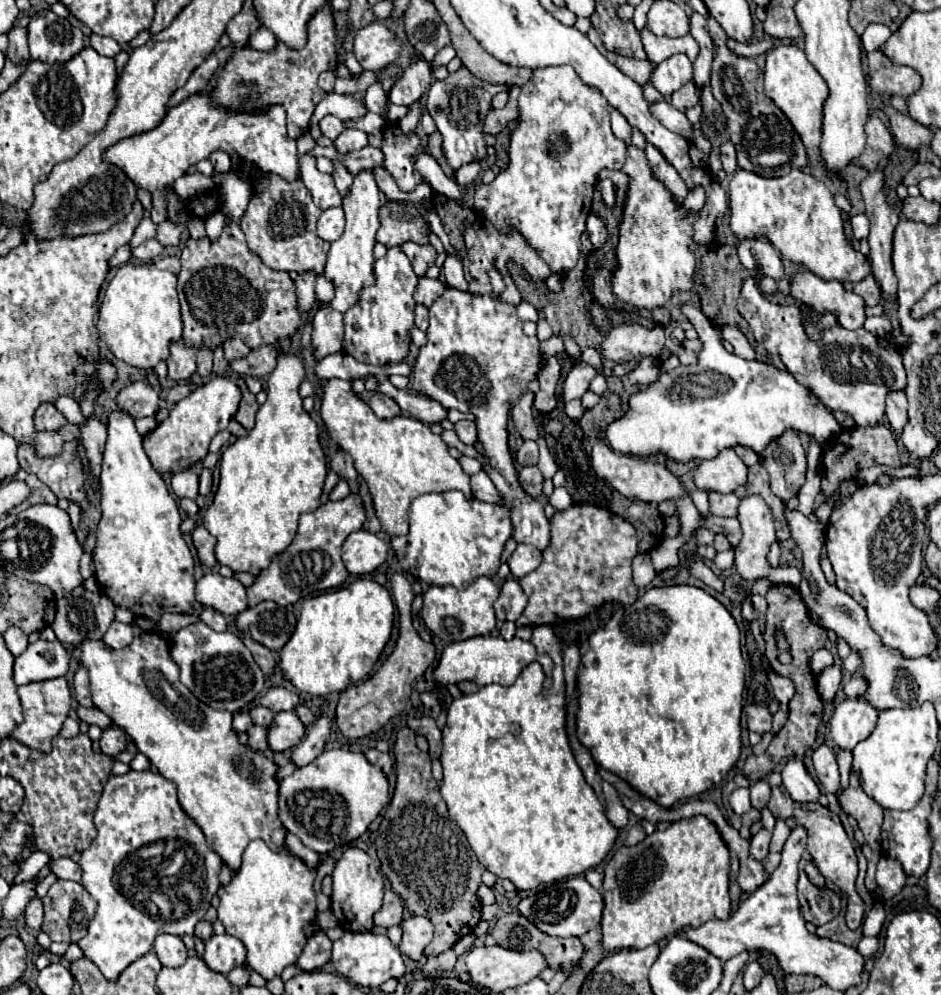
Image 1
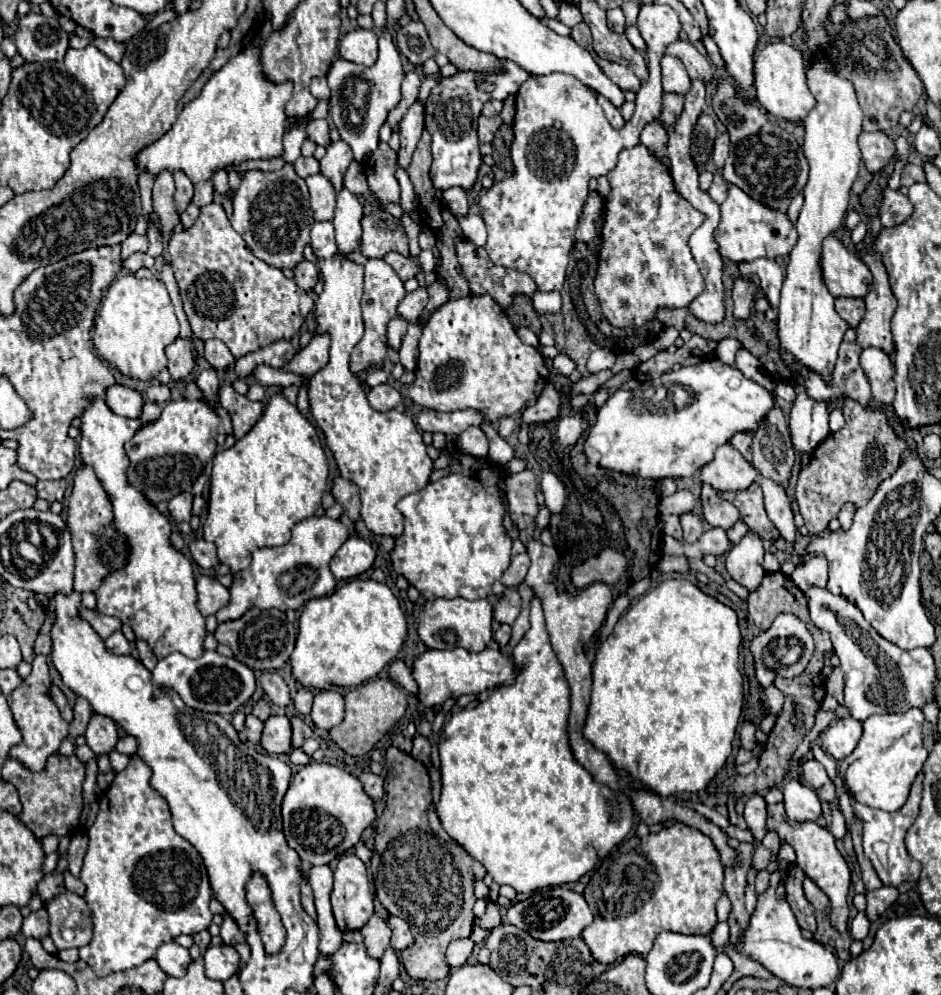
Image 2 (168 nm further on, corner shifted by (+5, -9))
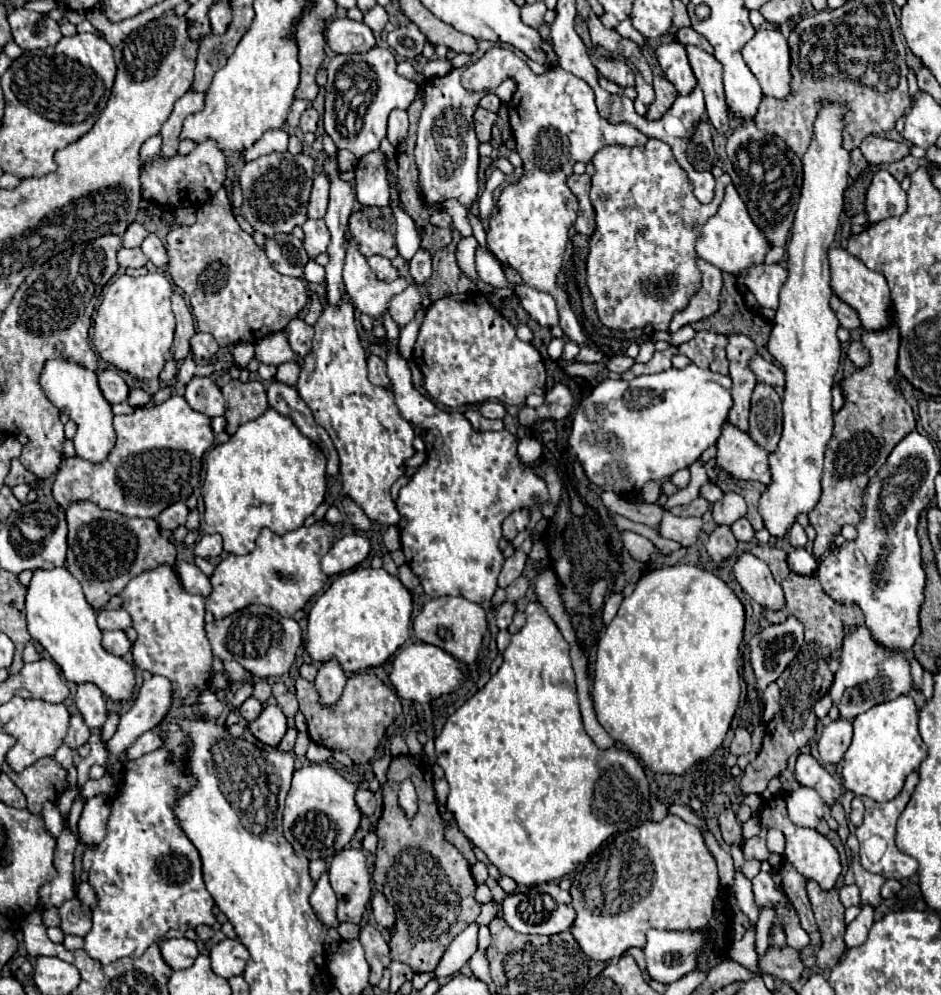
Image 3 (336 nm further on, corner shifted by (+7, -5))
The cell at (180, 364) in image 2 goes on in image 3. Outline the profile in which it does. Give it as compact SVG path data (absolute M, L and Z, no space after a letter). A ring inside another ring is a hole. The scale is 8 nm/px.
M174 292L174 296L172 296L172 310L176 316L176 332L174 332L172 352L174 352L174 360L182 362L190 354L190 338L196 334L196 328L194 328L192 312L178 292Z

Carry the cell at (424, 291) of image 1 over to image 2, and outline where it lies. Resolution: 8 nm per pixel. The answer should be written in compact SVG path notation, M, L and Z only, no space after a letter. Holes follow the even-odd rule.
M422 286L404 296L404 300L398 304L398 316L402 316L408 322L418 320L418 316L426 308L426 304L428 304L428 290Z

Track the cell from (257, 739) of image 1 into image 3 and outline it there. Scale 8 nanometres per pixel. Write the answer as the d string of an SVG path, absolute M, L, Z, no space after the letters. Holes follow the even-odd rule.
M252 696L240 706L240 714L242 714L242 718L244 718L246 722L256 720L256 718L260 716L260 712L262 712L262 704L260 704L256 698L252 698Z

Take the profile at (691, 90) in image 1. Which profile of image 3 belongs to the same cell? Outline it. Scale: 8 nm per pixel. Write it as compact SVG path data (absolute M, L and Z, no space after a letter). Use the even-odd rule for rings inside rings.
M660 74L654 76L654 90L656 90L656 100L652 104L652 108L648 110L648 120L660 120L664 116L664 112L674 104L678 92L676 88Z

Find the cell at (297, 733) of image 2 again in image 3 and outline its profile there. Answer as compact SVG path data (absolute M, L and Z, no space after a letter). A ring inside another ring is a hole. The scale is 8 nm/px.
M288 728L288 732L286 732L286 736L282 738L282 742L280 742L280 750L284 750L284 752L292 752L292 748L294 748L294 744L296 744L296 738L298 738L298 730L296 728Z

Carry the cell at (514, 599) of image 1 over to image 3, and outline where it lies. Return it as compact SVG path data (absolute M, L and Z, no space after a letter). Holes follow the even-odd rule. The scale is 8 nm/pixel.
M520 576L518 580L514 580L508 588L506 588L506 602L518 602L518 600L522 600L524 598L524 594L526 594L526 590L528 590L528 578L524 578L524 576Z

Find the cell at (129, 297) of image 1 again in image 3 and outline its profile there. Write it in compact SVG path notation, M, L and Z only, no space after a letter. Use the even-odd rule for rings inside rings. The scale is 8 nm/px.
M162 272L146 276L116 276L106 288L94 318L94 350L108 364L144 380L158 378L172 354L174 314L170 308L172 284Z

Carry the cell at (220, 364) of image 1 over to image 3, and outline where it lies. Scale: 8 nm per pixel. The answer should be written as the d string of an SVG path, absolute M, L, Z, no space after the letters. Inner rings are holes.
M194 376L188 384L186 384L186 394L184 394L186 402L210 416L210 418L216 418L216 416L224 416L224 394L222 390L218 388L218 384L206 376Z

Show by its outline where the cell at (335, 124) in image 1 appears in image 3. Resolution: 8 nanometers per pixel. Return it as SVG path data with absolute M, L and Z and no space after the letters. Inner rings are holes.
M308 108L300 118L300 130L302 132L316 132L318 128L318 112L314 108Z

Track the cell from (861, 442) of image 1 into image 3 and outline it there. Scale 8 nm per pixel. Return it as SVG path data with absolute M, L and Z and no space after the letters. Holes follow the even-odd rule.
M892 312L892 322L882 330L864 330L860 342L872 356L868 368L856 370L850 378L844 378L840 388L844 396L844 406L834 414L834 434L826 448L824 476L822 476L822 496L818 504L808 512L808 520L816 530L814 558L822 558L826 548L832 544L836 534L844 524L858 524L862 512L862 494L872 476L886 462L894 446L916 428L916 420L910 404L902 398L892 382L896 376L896 360L900 334L896 326L896 314Z

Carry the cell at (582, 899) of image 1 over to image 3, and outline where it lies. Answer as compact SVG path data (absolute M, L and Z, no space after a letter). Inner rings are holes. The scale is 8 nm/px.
M546 882L546 884L536 884L524 892L506 896L502 902L502 916L516 932L552 936L568 930L576 918L576 912L572 908L570 892L562 890L556 882Z

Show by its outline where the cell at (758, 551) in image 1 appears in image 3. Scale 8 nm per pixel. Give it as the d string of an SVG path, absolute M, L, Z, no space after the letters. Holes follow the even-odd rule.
M742 552L734 562L734 578L746 594L764 608L782 608L782 588L774 582L768 566L750 552Z

